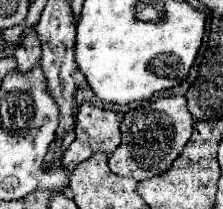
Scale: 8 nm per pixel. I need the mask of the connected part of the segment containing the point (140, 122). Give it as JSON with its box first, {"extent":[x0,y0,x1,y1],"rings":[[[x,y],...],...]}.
{"extent":[109,95,193,181],"rings":[[[183,95],[145,101],[125,113],[121,121],[121,143],[109,155],[109,169],[121,177],[129,177],[135,181],[157,177],[159,173],[165,173],[185,149],[191,131],[193,117],[187,109],[187,99]]]}

